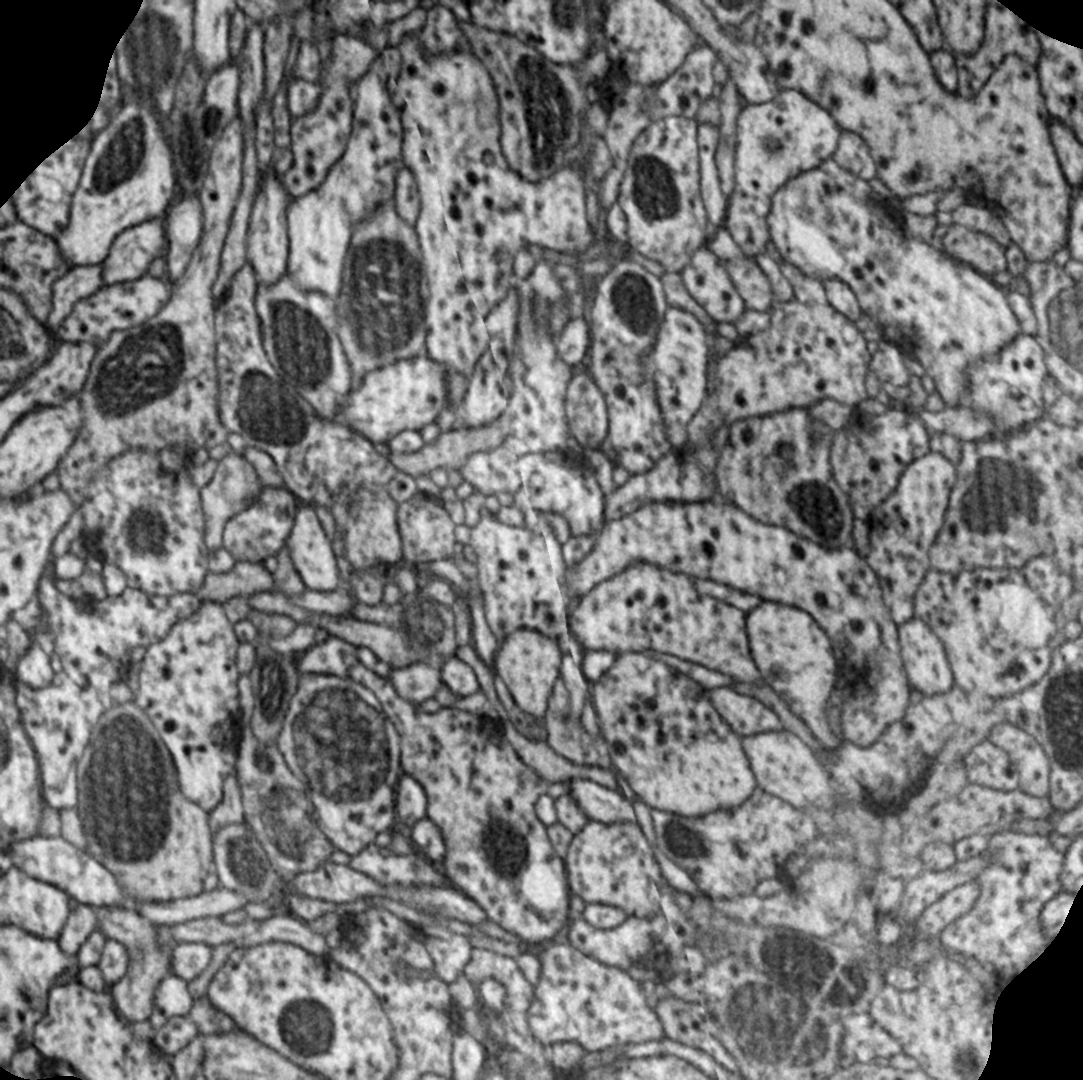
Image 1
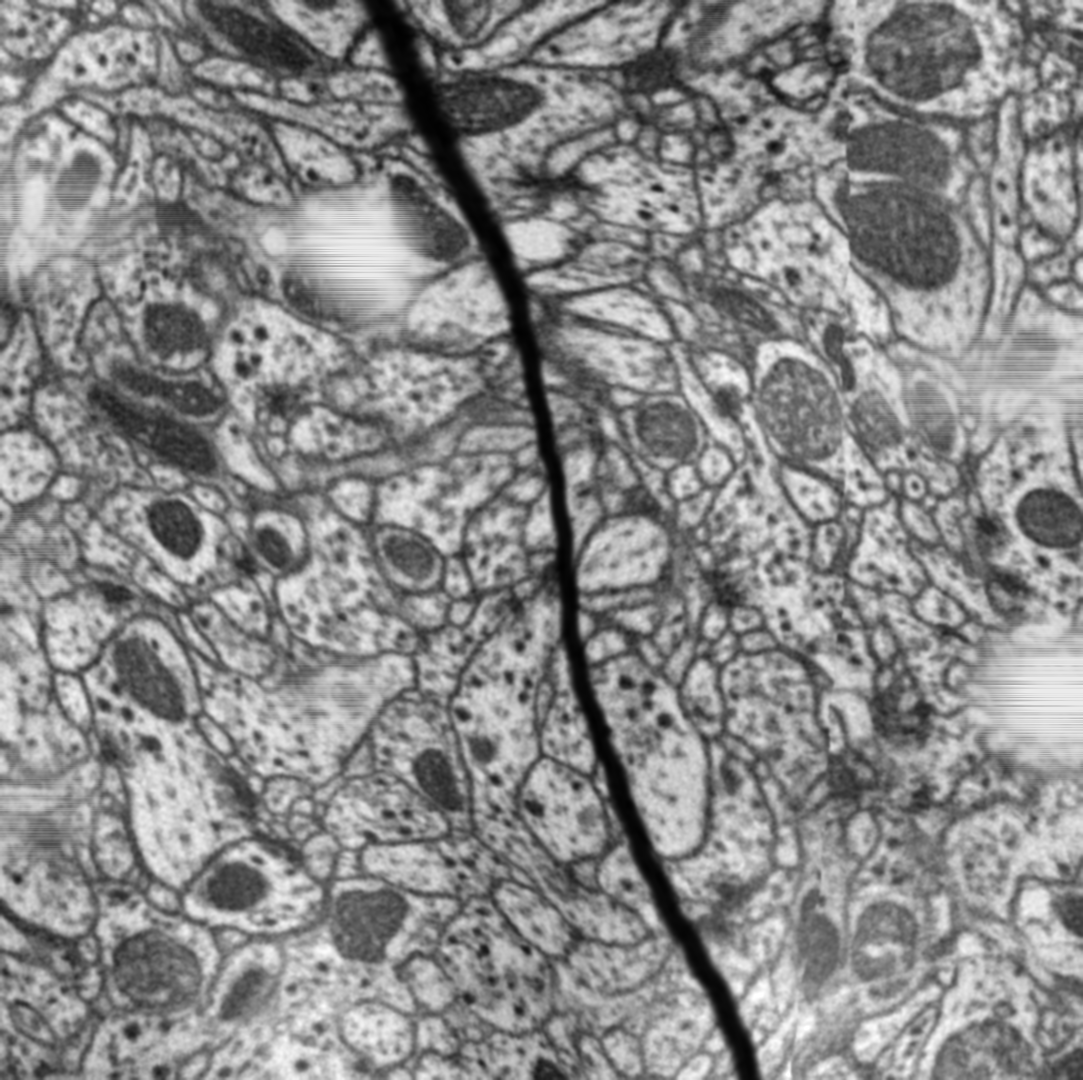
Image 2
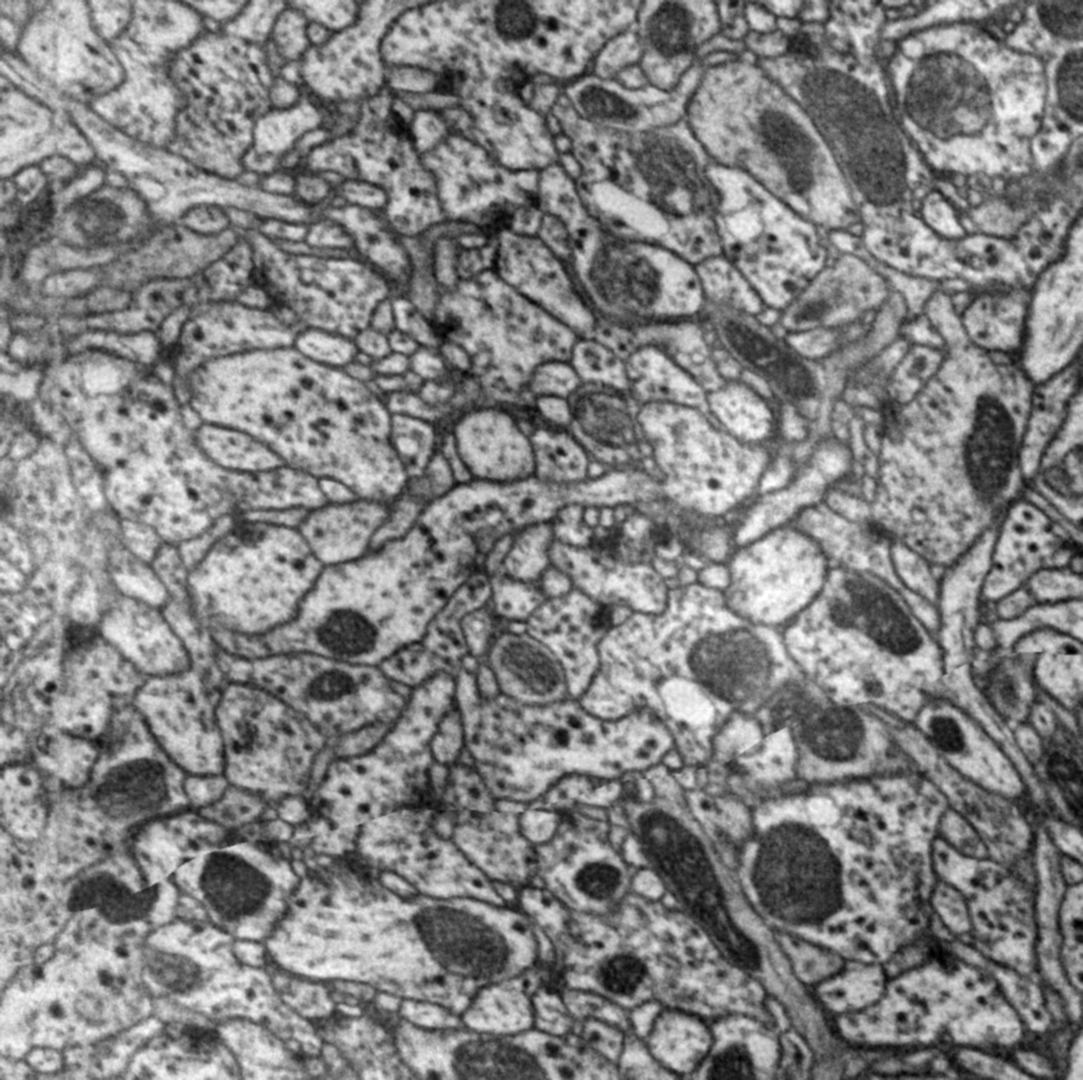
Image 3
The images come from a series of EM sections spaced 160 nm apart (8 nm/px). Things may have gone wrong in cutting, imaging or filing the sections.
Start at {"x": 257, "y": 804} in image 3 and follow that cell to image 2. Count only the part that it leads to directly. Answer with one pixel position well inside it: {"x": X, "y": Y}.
{"x": 319, "y": 848}

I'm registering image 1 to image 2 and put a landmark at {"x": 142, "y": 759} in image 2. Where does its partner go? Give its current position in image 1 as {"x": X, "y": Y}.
{"x": 889, "y": 239}

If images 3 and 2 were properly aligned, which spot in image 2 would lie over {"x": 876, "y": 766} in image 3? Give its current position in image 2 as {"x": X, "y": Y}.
{"x": 273, "y": 242}

